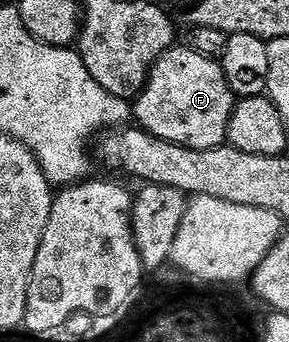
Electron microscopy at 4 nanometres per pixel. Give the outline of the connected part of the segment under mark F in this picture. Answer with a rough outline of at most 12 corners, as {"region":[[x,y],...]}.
{"region":[[174,45],[132,104],[148,135],[226,146],[233,90],[218,60]]}

